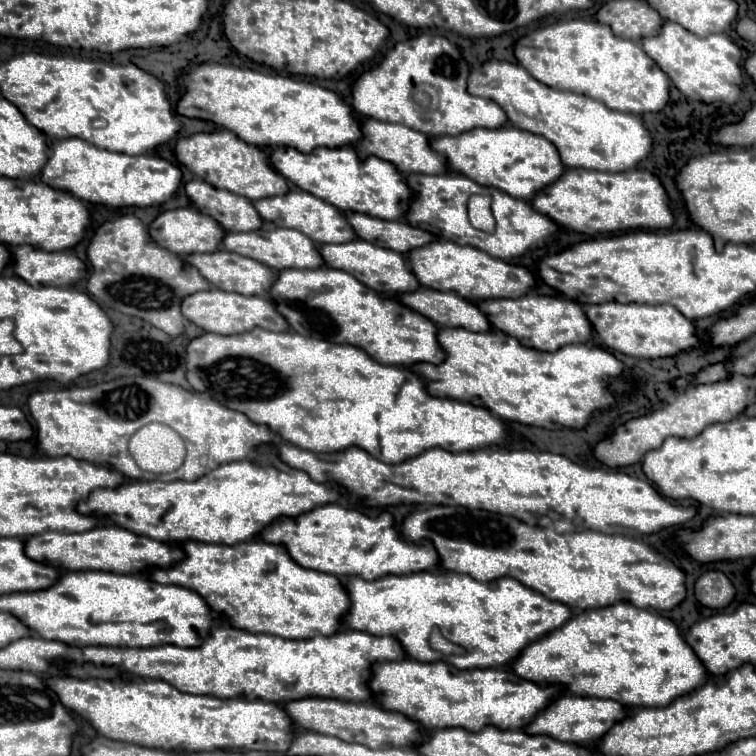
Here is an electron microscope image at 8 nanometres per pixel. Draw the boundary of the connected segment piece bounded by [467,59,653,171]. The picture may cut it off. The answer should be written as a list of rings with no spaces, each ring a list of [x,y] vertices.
[[[487,61],[473,69],[468,77],[467,91],[475,97],[495,101],[509,117],[509,123],[547,137],[561,153],[563,165],[569,168],[595,169],[595,171],[629,171],[637,167],[653,139],[639,115],[619,113],[605,107],[587,95],[551,89],[533,79],[525,67],[507,61]]]

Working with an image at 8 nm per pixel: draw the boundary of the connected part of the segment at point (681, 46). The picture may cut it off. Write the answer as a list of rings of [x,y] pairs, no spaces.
[[[665,21],[659,35],[641,39],[641,47],[667,73],[667,77],[683,95],[703,103],[737,103],[743,85],[741,49],[727,35],[717,33],[709,37],[697,37],[679,23]]]

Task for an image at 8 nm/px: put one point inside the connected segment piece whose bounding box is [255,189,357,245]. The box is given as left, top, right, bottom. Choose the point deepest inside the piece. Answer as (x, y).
(300, 210)

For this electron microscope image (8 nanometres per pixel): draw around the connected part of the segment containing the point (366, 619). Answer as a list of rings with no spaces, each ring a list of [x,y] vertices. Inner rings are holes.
[[[423,571],[411,575],[385,575],[375,581],[351,577],[345,583],[351,609],[343,617],[349,629],[371,635],[391,635],[401,641],[405,653],[417,661],[447,661],[457,669],[507,667],[517,655],[541,635],[561,627],[571,609],[549,601],[539,591],[521,585],[517,579],[501,577],[495,585],[475,581],[453,571]],[[439,627],[443,637],[465,647],[465,655],[443,655],[429,647],[431,629]]]

